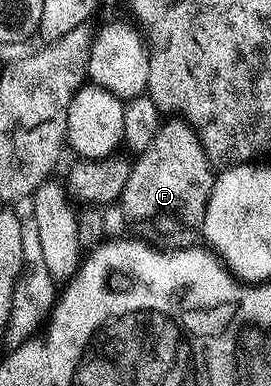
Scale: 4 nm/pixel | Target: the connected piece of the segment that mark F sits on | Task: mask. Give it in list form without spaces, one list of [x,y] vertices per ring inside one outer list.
[[[167,118],[160,123],[157,138],[149,146],[149,150],[138,153],[134,157],[129,174],[129,182],[125,182],[125,190],[121,197],[123,210],[132,225],[135,224],[156,245],[167,248],[189,248],[200,239],[205,222],[205,210],[209,206],[209,194],[215,185],[217,172],[210,158],[203,149],[198,133],[182,118]]]

